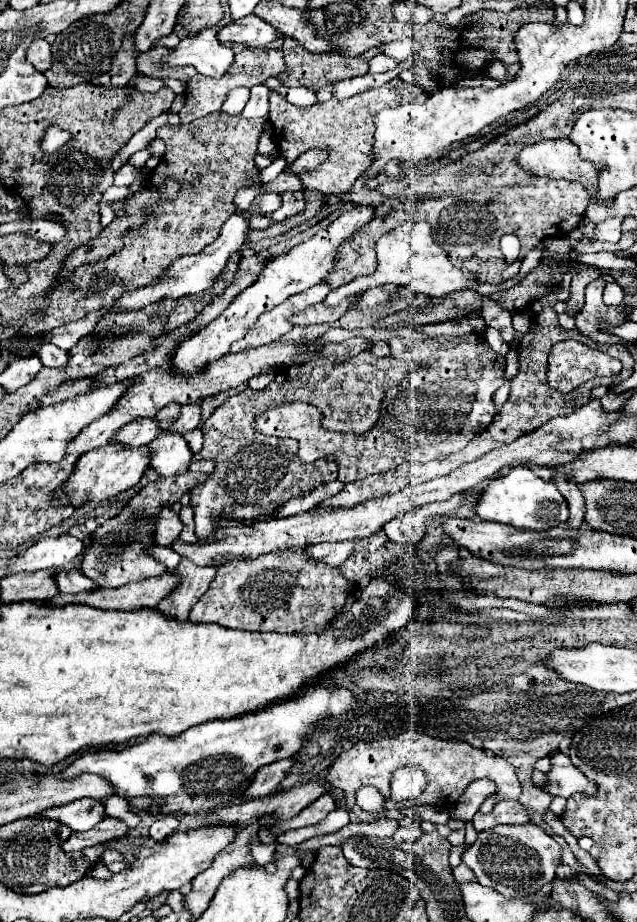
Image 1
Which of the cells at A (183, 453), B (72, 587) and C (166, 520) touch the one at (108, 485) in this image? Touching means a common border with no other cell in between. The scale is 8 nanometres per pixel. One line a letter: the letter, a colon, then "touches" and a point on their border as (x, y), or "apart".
A: touches (148, 456)
B: apart
C: apart

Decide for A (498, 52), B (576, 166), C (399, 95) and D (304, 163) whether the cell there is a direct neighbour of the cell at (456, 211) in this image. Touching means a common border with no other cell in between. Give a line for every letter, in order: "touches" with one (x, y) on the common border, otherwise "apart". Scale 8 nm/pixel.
A: apart
B: touches (567, 180)
C: apart
D: apart

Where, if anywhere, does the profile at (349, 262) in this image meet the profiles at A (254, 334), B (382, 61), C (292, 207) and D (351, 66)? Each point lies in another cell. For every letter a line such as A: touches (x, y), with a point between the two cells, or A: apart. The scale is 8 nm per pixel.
A: touches (327, 284)
B: apart
C: apart
D: apart

